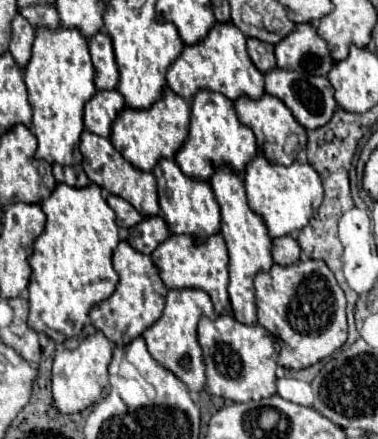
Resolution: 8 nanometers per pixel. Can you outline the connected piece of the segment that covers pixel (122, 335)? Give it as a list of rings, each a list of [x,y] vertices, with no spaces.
[[[120,240],[112,260],[114,260],[114,270],[120,276],[120,282],[106,300],[98,302],[90,310],[90,320],[94,328],[102,330],[110,342],[128,344],[132,338],[140,336],[162,314],[168,288],[164,286],[158,274],[158,266],[154,266],[152,258],[134,250],[126,240]]]

